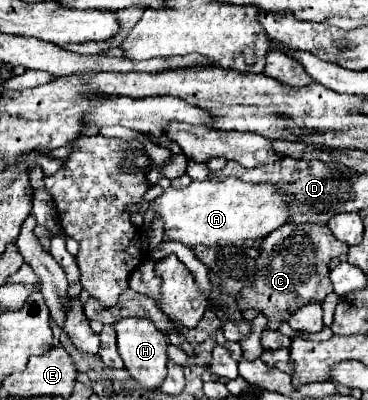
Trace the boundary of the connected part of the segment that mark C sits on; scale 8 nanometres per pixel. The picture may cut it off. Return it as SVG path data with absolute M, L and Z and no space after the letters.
M288 222L270 232L260 242L260 256L256 258L256 276L250 286L238 294L240 310L258 310L268 318L268 330L278 330L298 308L310 302L324 302L332 292L328 276L328 262L348 252L348 246L334 238L326 224L294 224Z

